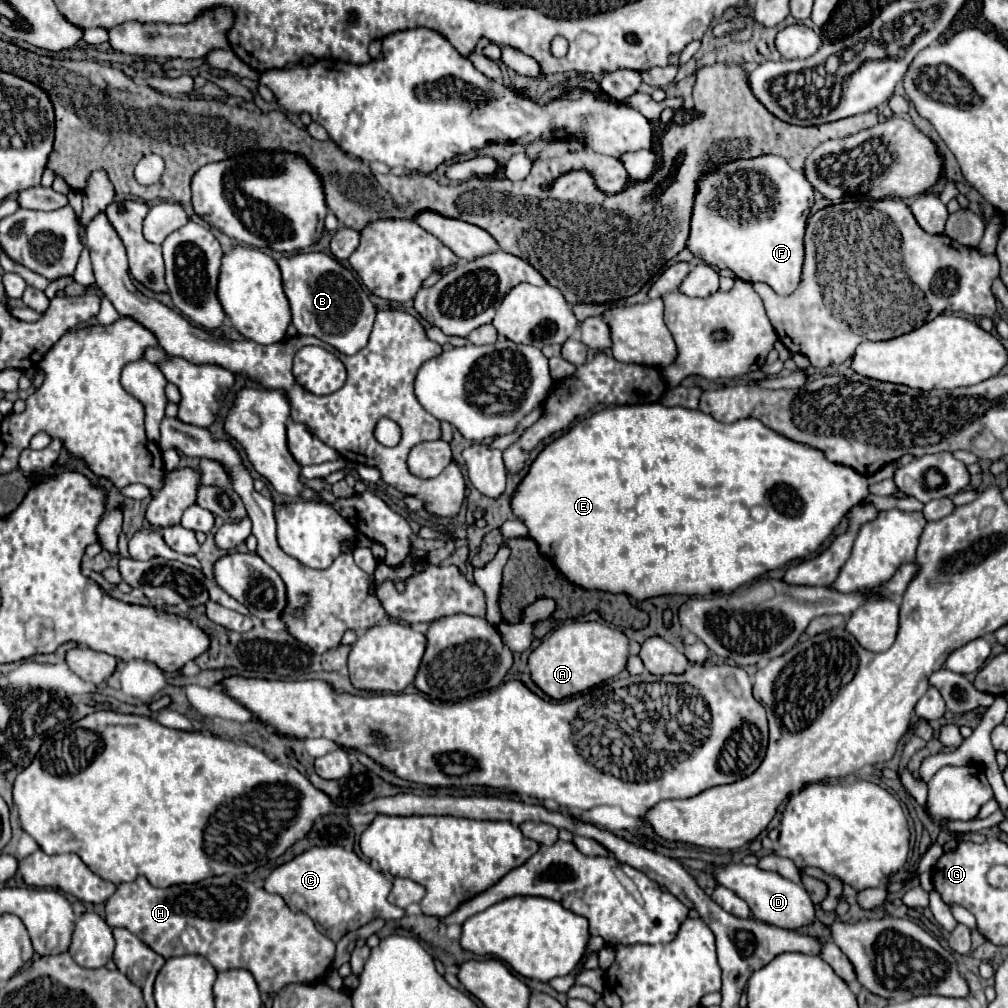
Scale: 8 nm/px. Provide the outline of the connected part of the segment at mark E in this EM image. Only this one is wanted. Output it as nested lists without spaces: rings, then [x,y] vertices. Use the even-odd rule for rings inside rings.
[[[660,402],[654,404],[627,404],[606,408],[596,412],[574,428],[570,428],[560,438],[552,440],[532,462],[528,474],[518,482],[510,496],[512,512],[518,520],[522,520],[528,528],[528,536],[538,544],[538,550],[554,560],[554,566],[576,586],[586,590],[602,590],[610,594],[626,594],[636,600],[650,600],[656,596],[668,594],[684,594],[684,596],[710,596],[712,594],[728,594],[746,584],[750,584],[760,574],[780,568],[794,558],[804,558],[814,552],[840,524],[846,512],[864,502],[868,496],[868,480],[866,476],[858,474],[856,470],[828,462],[820,450],[808,448],[804,444],[796,444],[770,428],[766,428],[756,418],[744,418],[734,424],[724,424],[714,420],[712,416],[700,410],[688,410],[682,406],[662,406]],[[754,506],[762,506],[768,510],[768,518],[756,522],[750,516]]]

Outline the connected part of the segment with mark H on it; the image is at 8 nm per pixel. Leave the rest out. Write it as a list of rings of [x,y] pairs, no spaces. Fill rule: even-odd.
[[[226,874],[212,876],[194,884],[176,884],[164,890],[154,888],[144,876],[138,876],[134,882],[128,884],[118,884],[116,892],[106,900],[106,924],[110,928],[122,926],[130,930],[164,958],[202,954],[216,970],[246,968],[254,974],[258,988],[272,996],[286,984],[312,984],[326,976],[336,948],[332,940],[316,930],[308,916],[304,916],[302,912],[292,912],[278,894],[268,894],[264,888],[256,888],[242,878]]]

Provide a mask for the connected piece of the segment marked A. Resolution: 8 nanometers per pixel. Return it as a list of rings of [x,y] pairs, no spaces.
[[[567,620],[544,638],[538,648],[530,652],[528,670],[532,682],[550,698],[562,700],[580,694],[608,678],[618,676],[628,660],[628,638],[612,630],[609,624],[596,621]]]

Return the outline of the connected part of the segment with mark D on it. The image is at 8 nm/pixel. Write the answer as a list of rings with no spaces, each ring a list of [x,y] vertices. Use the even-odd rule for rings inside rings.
[[[728,864],[720,868],[716,874],[718,884],[732,890],[736,896],[740,896],[752,910],[756,920],[762,920],[766,924],[786,928],[786,930],[798,930],[802,926],[810,926],[816,918],[816,908],[804,890],[804,886],[798,886],[786,878],[782,878],[776,872],[760,870],[758,866],[746,866],[746,864]]]

